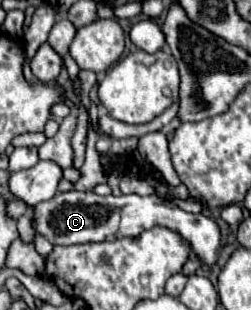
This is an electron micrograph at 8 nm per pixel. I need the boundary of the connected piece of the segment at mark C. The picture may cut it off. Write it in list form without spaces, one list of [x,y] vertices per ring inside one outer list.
[[[76,190],[58,192],[54,198],[32,206],[32,220],[36,222],[36,232],[54,246],[88,244],[88,242],[138,236],[142,234],[142,228],[152,228],[160,224],[180,232],[182,238],[190,242],[192,252],[204,264],[214,264],[220,254],[220,228],[214,220],[210,220],[204,214],[184,212],[182,208],[160,196],[136,196],[136,194],[98,196],[94,192],[76,192]]]

